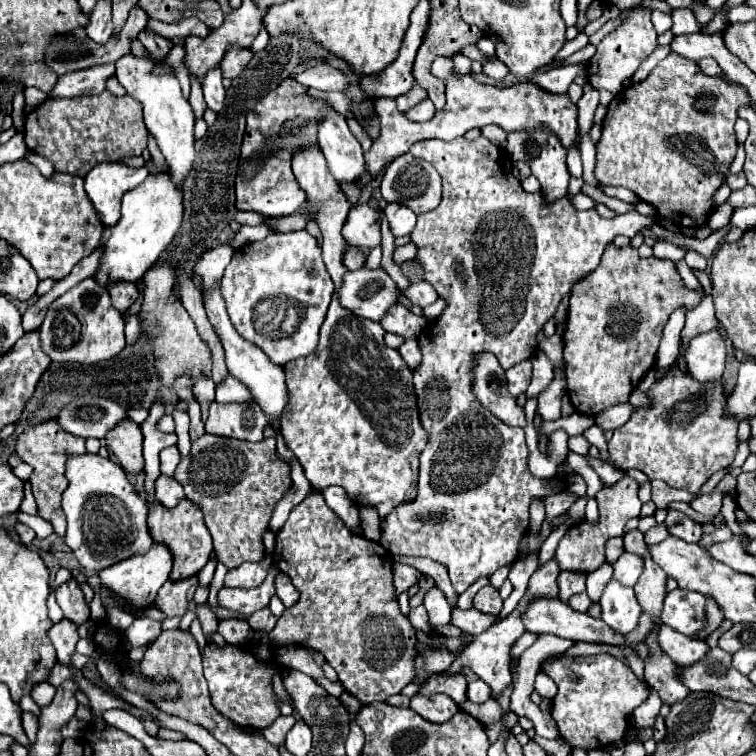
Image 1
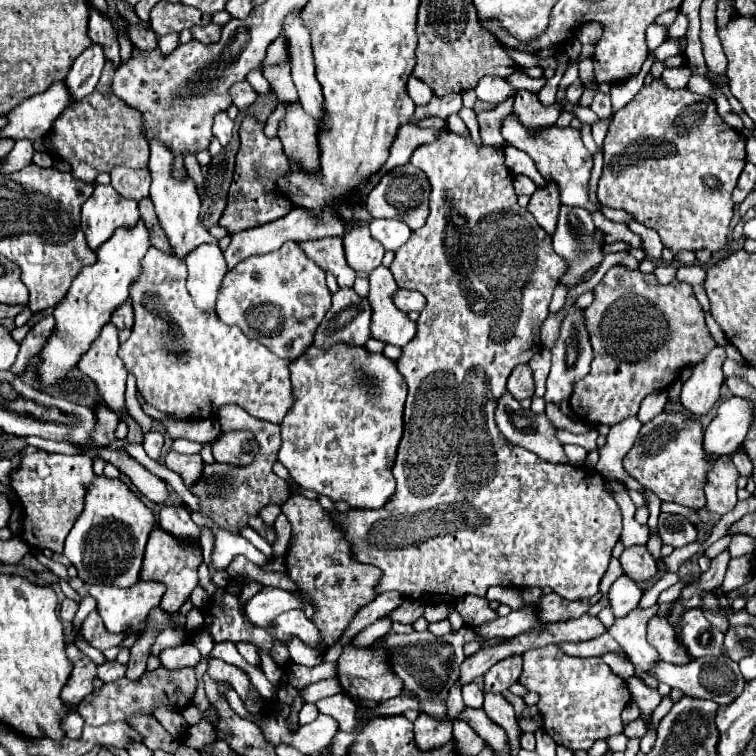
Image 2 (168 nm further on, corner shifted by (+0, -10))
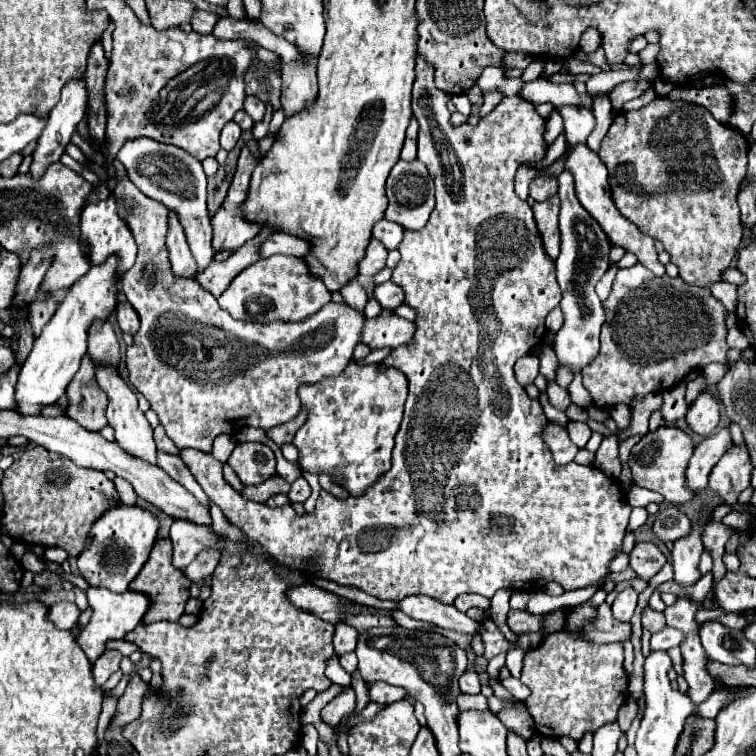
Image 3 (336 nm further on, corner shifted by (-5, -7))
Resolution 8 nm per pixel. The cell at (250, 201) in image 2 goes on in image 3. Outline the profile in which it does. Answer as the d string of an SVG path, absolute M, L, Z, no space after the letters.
M242 149L238 157L238 167L232 177L228 195L220 209L212 215L212 247L214 251L230 251L234 253L238 247L242 247L246 241L256 237L262 229L260 223L250 223L242 217L242 203L248 195L248 183L252 177L252 171L256 167L256 159L248 149Z

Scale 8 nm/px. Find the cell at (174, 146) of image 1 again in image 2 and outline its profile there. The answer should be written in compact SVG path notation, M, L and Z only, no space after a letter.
M153 136L149 140L149 150L151 150L151 160L149 160L149 172L153 176L151 182L151 200L155 204L155 212L159 218L159 224L165 232L165 236L169 238L169 244L175 252L177 258L185 258L187 252L191 252L193 248L197 248L199 244L219 244L217 238L213 238L201 224L199 224L199 194L195 188L195 180L187 174L185 178L175 178L173 176L173 160L175 154L171 152L171 148L167 150L167 144L163 144L163 140L157 140L157 136Z

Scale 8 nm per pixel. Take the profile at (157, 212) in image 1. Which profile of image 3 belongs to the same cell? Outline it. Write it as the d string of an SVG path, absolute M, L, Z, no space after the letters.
M108 257L104 265L90 267L90 271L72 285L54 317L34 341L34 349L24 361L16 383L16 411L20 411L20 415L38 415L42 407L56 403L66 393L70 379L80 367L80 359L86 353L88 325L96 319L108 319L108 315L116 307L116 265L118 259Z

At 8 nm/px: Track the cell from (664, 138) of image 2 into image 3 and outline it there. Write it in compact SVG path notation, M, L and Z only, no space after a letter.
M656 97L638 111L622 111L614 117L598 155L608 167L612 197L620 213L644 235L662 241L664 251L680 269L680 277L686 283L710 287L722 281L722 273L732 265L732 259L740 249L744 231L736 195L740 181L746 175L748 147L750 145L742 133L716 121L704 107Z

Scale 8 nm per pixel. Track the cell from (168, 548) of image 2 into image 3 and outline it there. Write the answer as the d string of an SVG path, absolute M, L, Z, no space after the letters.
M170 539L158 541L150 553L150 559L144 563L144 569L138 573L138 577L130 585L132 591L144 593L150 599L150 607L148 607L142 623L156 623L156 621L174 623L174 621L178 621L180 615L184 613L184 605L190 597L188 587L190 587L190 579L186 579L186 575L172 565L172 541Z

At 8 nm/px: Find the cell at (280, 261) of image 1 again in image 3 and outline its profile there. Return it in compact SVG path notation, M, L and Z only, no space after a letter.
M272 255L248 265L244 271L240 271L240 275L234 277L224 295L218 299L220 307L226 309L234 319L258 323L304 321L306 317L320 311L328 301L328 289L320 279L316 281L316 277L310 275L308 265L302 259L286 255Z

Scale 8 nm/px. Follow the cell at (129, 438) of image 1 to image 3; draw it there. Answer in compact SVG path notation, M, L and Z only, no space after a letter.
M88 355L80 363L76 377L70 381L66 397L68 397L66 415L80 423L84 429L100 431L104 425L108 425L106 419L108 399L106 393L96 385L94 363Z

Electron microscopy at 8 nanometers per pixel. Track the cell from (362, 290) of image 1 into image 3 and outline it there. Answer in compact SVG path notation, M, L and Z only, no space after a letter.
M114 161L114 167L118 173L118 181L112 191L116 197L116 207L120 219L126 221L138 245L138 259L122 277L122 291L142 321L138 333L134 335L134 345L126 351L128 381L132 381L132 385L136 385L138 391L148 399L150 409L156 411L166 435L176 443L178 449L212 453L212 441L220 433L236 433L240 427L260 427L268 431L294 419L302 407L298 396L300 385L312 385L324 377L342 373L344 365L352 361L352 351L360 341L364 315L356 313L346 303L330 301L318 313L300 323L274 321L260 325L234 319L228 311L220 309L218 301L200 285L196 285L194 279L174 277L166 251L170 209L146 197L128 179L126 169L118 161Z

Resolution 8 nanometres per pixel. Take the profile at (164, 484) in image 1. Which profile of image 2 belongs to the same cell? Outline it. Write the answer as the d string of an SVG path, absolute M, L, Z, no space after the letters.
M165 504L159 512L159 524L163 530L173 534L181 540L195 540L199 542L199 528L191 520L189 512L183 506L169 506Z

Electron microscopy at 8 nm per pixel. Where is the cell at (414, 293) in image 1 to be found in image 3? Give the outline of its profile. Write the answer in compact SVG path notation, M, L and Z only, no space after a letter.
M386 281L386 283L374 287L374 299L380 303L382 309L396 309L398 305L402 305L404 293L396 283Z

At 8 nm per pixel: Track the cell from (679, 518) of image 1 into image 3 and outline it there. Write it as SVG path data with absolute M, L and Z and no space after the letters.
M666 507L656 515L652 531L664 543L674 543L676 539L684 537L690 529L690 519L676 507Z

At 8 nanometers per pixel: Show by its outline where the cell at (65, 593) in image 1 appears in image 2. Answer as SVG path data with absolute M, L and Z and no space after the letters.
M65 598L65 600L61 602L61 610L59 610L59 616L61 616L63 620L71 622L71 620L73 620L73 616L75 616L75 612L77 612L77 608L79 608L79 604L77 604L75 600L71 600L71 598Z

